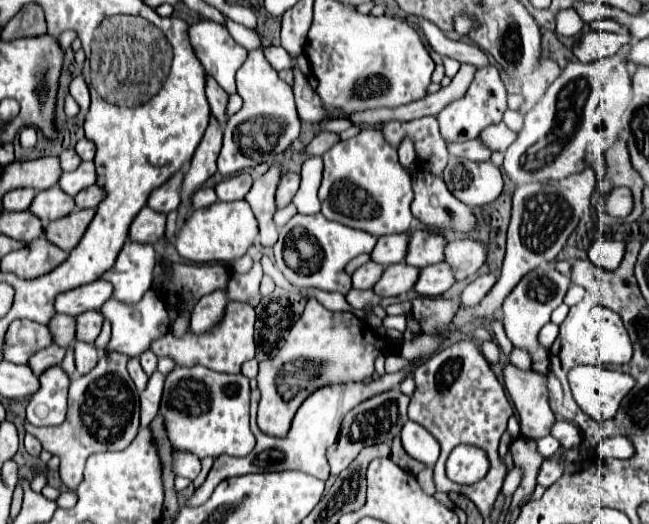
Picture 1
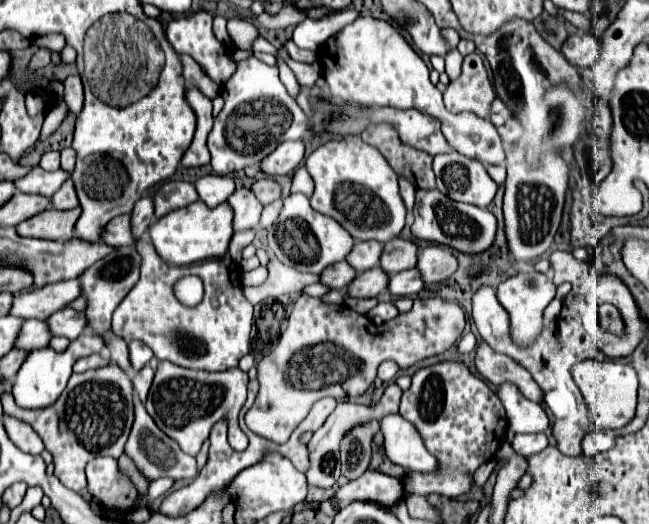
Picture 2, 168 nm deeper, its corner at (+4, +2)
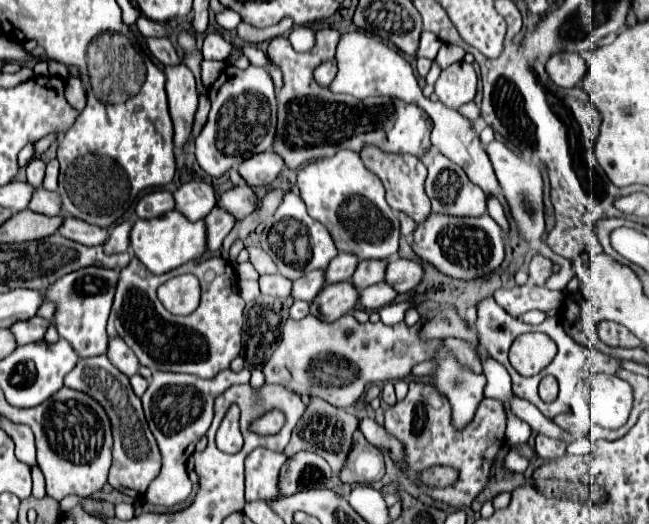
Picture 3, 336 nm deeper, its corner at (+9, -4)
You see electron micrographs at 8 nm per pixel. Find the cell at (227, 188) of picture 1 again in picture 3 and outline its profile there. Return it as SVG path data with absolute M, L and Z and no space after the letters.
M186 182L176 192L176 210L182 212L190 222L202 220L218 202L216 192L206 182Z

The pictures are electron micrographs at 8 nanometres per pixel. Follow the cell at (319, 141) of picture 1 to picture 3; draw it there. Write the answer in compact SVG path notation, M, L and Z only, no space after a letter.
M268 150L252 156L250 160L244 160L244 164L240 164L240 176L250 186L268 186L278 178L284 166L284 158L274 150Z

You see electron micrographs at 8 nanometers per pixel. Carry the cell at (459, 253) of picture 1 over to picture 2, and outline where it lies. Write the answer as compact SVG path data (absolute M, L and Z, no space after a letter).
M425 246L417 252L417 266L421 280L425 284L435 284L447 280L457 270L457 260L447 246Z

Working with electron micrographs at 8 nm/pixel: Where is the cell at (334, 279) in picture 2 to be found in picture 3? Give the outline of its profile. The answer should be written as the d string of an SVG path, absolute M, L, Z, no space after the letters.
M324 270L308 272L308 276L302 276L300 280L294 280L292 296L294 298L300 298L300 300L314 300L324 286L326 286Z

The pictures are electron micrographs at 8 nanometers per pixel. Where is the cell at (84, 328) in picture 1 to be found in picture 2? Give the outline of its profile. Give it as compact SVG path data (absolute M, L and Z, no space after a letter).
M71 308L57 310L57 314L51 314L45 322L53 336L65 336L69 340L75 340L85 330L85 314Z

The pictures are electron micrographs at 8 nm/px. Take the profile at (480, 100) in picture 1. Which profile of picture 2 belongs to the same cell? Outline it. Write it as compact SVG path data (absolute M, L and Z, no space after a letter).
M477 52L465 56L461 76L451 80L443 92L445 108L449 112L475 112L481 118L489 116L489 106L495 100L493 84L489 82L487 68Z

